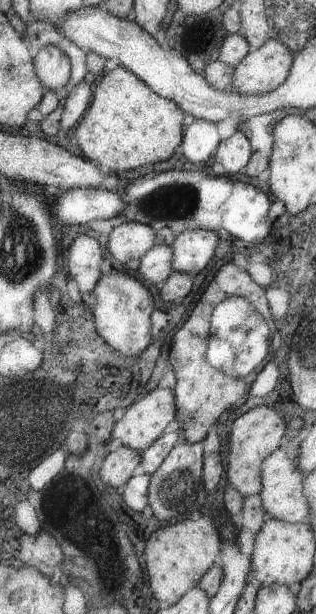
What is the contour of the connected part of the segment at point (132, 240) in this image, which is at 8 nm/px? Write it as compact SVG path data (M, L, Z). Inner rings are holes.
M122 220L108 234L108 250L120 260L120 264L128 260L142 260L154 246L158 244L158 230L154 226L142 222Z

